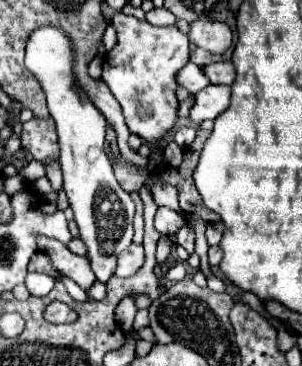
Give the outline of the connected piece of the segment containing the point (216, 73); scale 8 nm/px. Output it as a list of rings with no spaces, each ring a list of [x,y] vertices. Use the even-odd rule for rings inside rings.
[[[219,61],[205,67],[205,73],[209,73],[211,83],[215,85],[231,85],[235,81],[235,67],[231,61]]]

